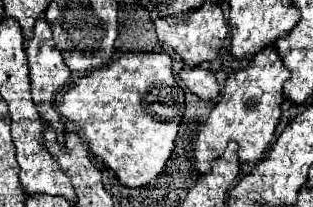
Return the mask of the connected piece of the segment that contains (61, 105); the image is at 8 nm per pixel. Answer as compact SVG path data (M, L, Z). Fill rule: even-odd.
M125 53L119 59L111 61L109 65L77 79L69 89L63 89L55 95L55 105L57 111L67 117L69 121L73 121L75 125L81 127L81 131L87 137L87 143L91 147L91 151L99 157L105 159L105 165L111 167L117 177L129 185L131 181L141 181L143 185L155 185L159 177L163 177L165 167L169 167L169 155L173 151L173 141L177 137L177 129L179 131L199 131L203 121L209 117L213 103L203 101L199 97L195 97L193 93L185 91L185 113L181 109L181 93L177 93L177 83L175 77L171 73L171 57L167 53ZM153 105L157 105L157 117L153 117L153 113L149 113L149 109L153 109Z

